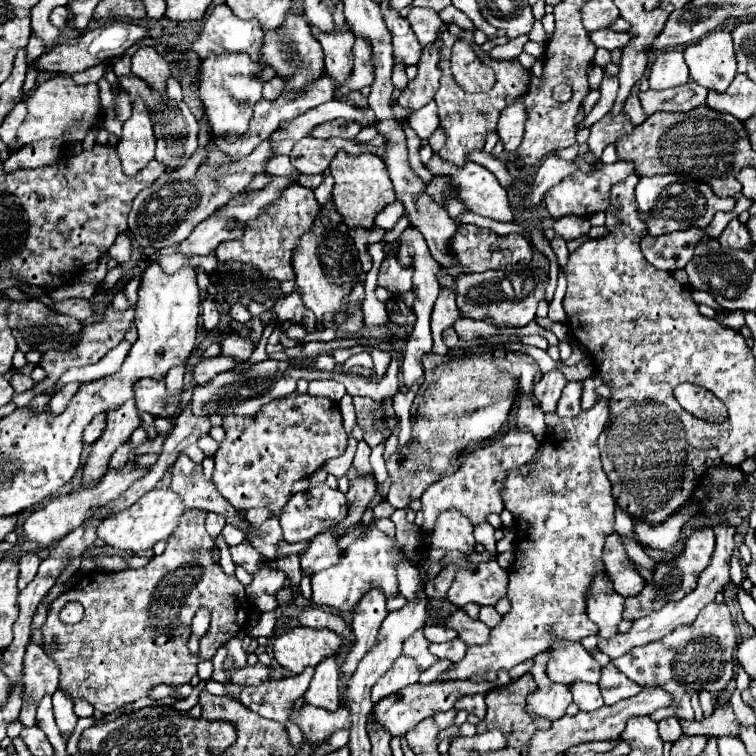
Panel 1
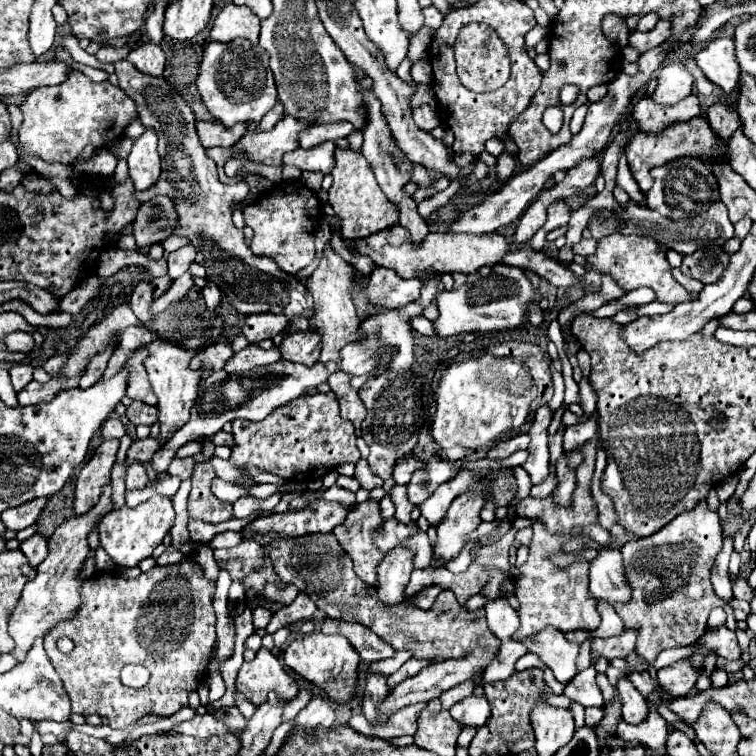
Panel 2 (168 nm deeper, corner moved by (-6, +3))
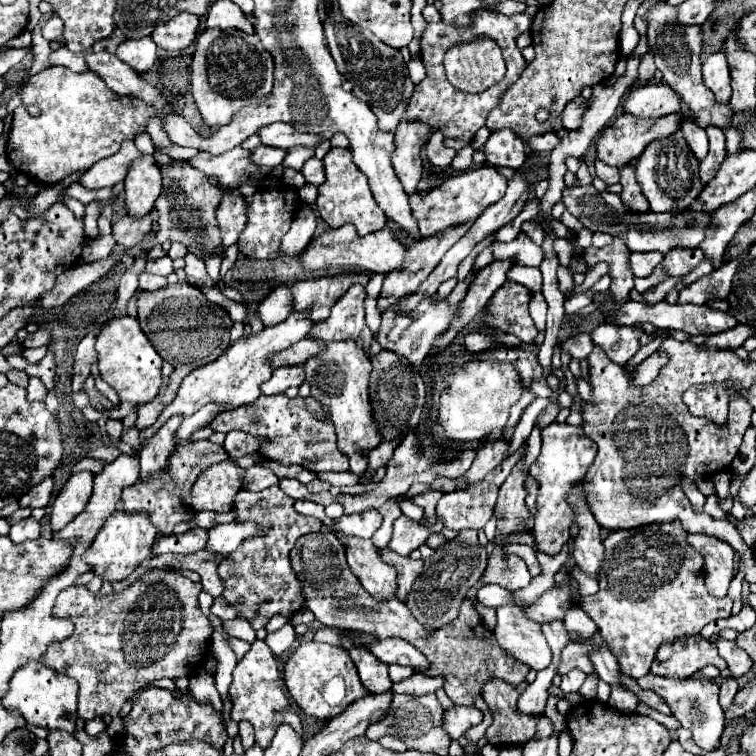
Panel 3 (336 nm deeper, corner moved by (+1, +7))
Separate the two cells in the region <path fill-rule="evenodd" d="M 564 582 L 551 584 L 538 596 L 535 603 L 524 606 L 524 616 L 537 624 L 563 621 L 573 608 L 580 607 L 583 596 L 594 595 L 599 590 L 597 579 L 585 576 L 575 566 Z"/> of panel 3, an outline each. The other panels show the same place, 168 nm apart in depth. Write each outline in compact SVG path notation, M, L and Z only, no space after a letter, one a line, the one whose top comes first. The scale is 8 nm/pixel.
M575 566L571 569L571 574L578 579L579 582L579 593L583 596L591 596L594 595L599 590L599 583L597 579L594 579L589 576L585 576L585 573L580 572L580 569L577 569Z
M568 573L564 582L554 582L538 596L535 603L524 606L524 616L537 624L563 621L573 608L580 607L580 600L578 579Z

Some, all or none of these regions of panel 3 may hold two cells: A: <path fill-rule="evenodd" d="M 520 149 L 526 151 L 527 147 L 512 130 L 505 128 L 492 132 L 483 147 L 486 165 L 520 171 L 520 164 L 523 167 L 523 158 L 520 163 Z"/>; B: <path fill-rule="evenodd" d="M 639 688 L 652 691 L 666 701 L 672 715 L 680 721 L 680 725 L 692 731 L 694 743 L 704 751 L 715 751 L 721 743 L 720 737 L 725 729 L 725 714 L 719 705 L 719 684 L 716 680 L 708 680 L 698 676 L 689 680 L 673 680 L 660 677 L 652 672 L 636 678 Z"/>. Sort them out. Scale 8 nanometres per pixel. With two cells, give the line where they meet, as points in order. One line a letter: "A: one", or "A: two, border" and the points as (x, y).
A: one
B: one

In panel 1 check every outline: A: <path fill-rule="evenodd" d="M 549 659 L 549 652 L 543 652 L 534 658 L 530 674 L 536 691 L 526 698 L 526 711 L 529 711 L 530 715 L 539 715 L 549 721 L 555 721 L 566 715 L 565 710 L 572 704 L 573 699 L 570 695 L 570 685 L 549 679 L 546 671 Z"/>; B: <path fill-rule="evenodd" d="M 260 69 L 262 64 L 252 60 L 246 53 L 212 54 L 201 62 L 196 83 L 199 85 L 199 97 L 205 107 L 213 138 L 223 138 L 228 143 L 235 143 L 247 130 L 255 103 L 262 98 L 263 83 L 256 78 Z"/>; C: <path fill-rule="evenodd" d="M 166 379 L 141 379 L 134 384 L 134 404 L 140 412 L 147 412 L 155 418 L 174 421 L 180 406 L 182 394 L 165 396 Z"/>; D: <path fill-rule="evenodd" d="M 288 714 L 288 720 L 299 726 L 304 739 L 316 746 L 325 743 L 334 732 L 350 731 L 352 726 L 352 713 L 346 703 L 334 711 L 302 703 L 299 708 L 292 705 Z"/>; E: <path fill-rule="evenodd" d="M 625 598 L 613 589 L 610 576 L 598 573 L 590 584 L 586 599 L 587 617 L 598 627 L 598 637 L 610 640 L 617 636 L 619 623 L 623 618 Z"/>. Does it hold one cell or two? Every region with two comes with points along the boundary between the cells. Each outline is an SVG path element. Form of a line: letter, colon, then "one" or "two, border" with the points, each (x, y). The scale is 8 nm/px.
A: one
B: one
C: one
D: one
E: one

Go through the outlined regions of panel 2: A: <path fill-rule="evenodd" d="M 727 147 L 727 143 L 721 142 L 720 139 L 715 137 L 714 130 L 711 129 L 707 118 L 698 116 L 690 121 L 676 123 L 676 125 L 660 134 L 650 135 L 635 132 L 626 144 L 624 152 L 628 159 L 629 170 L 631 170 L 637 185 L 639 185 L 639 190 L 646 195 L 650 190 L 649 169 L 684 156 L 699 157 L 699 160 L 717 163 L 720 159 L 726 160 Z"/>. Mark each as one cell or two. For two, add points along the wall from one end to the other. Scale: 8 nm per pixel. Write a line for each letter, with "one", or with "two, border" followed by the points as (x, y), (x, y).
A: one

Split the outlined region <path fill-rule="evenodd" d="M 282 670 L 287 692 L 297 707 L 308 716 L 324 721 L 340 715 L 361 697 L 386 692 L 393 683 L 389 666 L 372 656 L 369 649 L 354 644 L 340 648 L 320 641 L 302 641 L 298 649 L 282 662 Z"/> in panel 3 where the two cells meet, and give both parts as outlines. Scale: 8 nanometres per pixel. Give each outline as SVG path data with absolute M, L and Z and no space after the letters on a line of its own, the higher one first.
M302 641L296 651L282 662L283 677L297 707L308 716L330 720L340 715L348 705L369 694L363 687L356 665L348 654L348 647L340 648L320 641Z
M350 644L348 654L356 665L361 683L369 694L384 693L393 683L389 676L389 666L372 656L369 649Z

